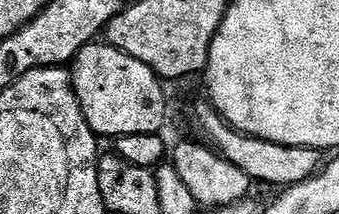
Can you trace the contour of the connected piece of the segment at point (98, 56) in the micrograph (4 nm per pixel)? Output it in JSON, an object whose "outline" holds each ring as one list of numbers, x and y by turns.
{"outline":[[106,41,88,43,76,54,76,58,70,64,70,70,72,88,78,97,78,105,97,137,104,135,119,137,134,133,159,135,165,130,164,122,168,119,168,99,164,96,165,84,160,76,153,73,146,65,142,65,142,61,134,61,130,53,122,53,122,49,111,47]]}

